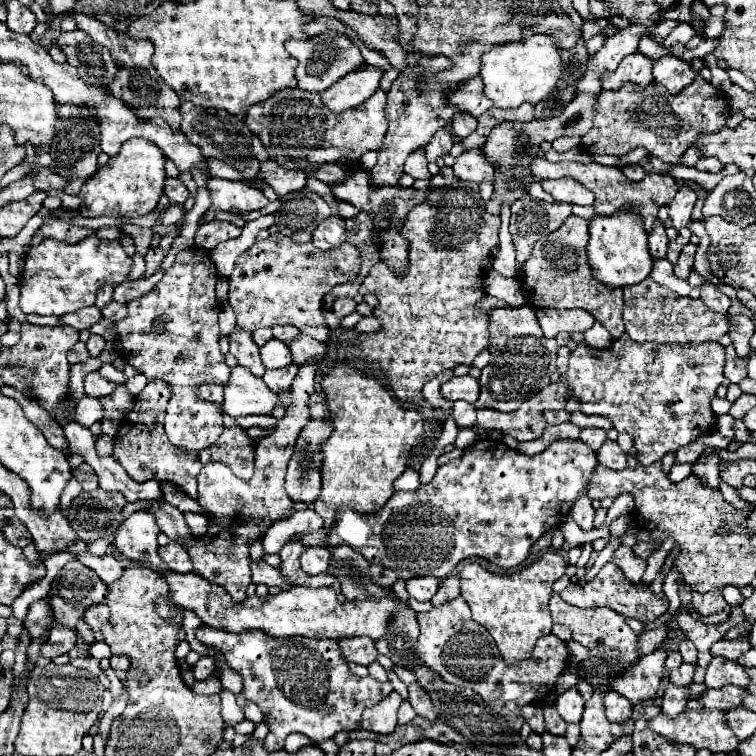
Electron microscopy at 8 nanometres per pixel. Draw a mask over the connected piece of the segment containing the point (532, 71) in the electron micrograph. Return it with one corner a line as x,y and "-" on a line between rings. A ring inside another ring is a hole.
536,34
524,42
498,44
482,54
480,78
484,82
484,94
494,102
496,108
516,108
522,102
538,104
548,98
556,88
562,74
560,48
550,36

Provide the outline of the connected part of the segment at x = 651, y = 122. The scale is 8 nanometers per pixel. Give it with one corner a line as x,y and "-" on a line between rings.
702,76
676,96
652,82
648,86
624,84
620,92
600,92
598,100
600,108
596,110
596,128
592,128
588,136
582,136
582,148
588,154
624,156
634,148
646,148
648,154
666,164
678,164
698,134
718,132
724,128
724,120
730,114
724,94

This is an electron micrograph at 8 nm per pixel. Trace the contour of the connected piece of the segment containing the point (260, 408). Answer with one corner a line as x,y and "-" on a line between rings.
242,366
232,368
230,380
224,384
224,412
228,416
238,418
238,416
250,416
250,414
272,414
272,408
276,404
278,404
278,394
274,394
262,382
262,378
252,376
252,372
248,372
248,368
242,368

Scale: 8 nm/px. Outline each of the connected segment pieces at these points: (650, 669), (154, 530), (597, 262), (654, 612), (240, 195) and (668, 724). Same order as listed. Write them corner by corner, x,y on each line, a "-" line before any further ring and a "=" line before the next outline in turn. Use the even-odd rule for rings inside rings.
672,634
668,636
666,644
660,650
656,650
648,656
642,656
640,664
636,664
636,668
630,668
622,676
614,678
612,688
618,694
626,696
634,706
656,698
660,682
664,678
664,660
670,652
670,648
668,648
670,638
672,638
=
134,512
118,528
114,536
114,546
126,558
136,560
140,564
152,564
152,568
158,570
158,566
164,562
158,556
158,544
156,544
158,534
160,534
160,528
152,514
=
620,212
620,216
612,218
596,216
590,220
590,242
586,246
586,254
592,276
608,288
638,284
640,280
648,278
654,264
648,252
648,236
644,232
644,224
640,224
640,216
636,216
636,212
=
612,562
604,564
604,568
598,572
598,576
594,580
588,582
578,582
578,584
570,584
566,590
560,592
560,596
578,608
596,608
596,606
606,606
612,608
614,612
622,614
622,616
630,616
636,618
640,622
652,622
656,618
660,618
666,610
668,610
668,600
666,598
656,598
650,588
644,588
642,584
632,584
626,580
626,576
622,574
622,570
618,566
614,566
=
210,178
206,184
208,192
210,192
210,208
208,212
202,216
204,222
214,220
216,212
234,212
234,214
244,214
244,212
254,212
260,210
268,204
266,196
256,190
250,188
244,182
232,182
232,180
222,180
222,178
=
708,708
684,710
676,720
668,720
660,712
648,722
648,728
674,744
690,744
696,750
706,748
712,754
732,752
738,746
738,738
724,724
724,712

